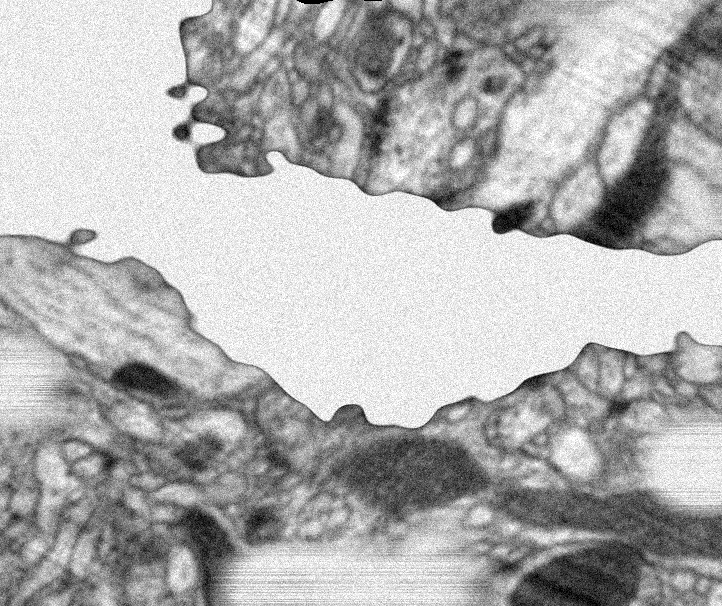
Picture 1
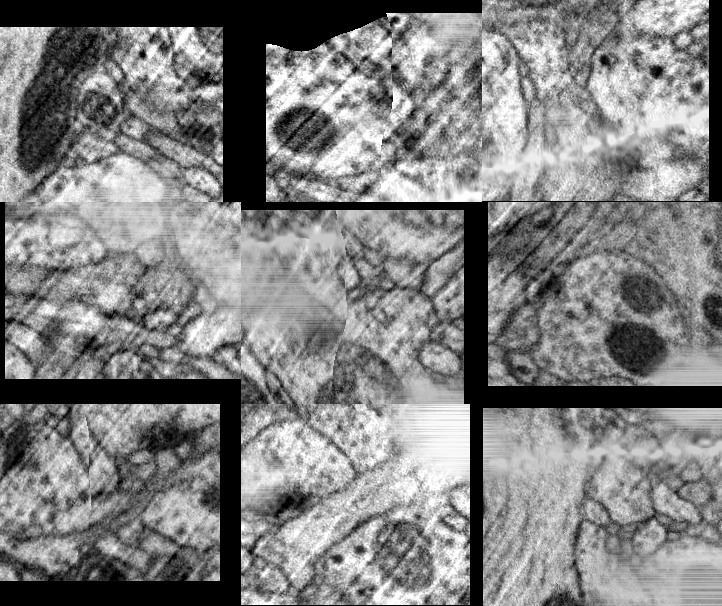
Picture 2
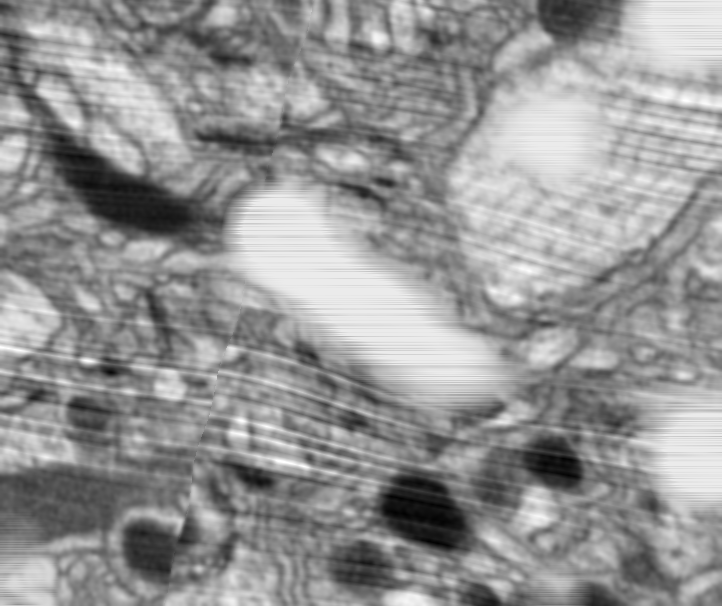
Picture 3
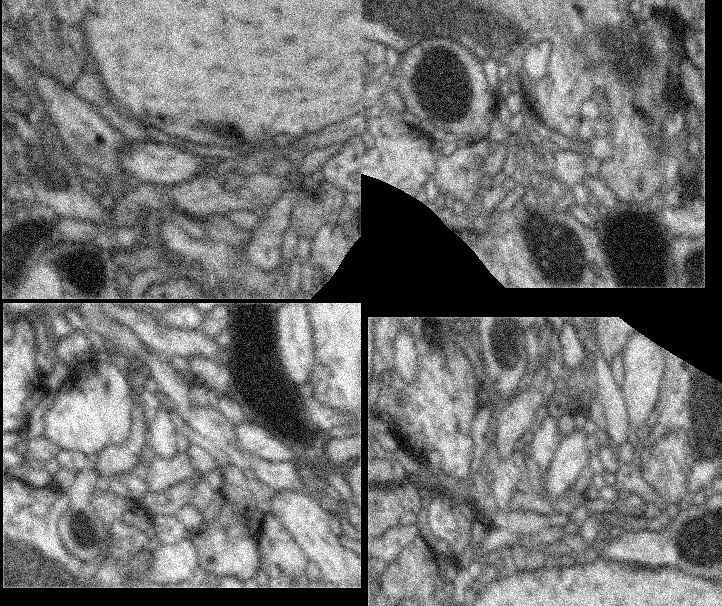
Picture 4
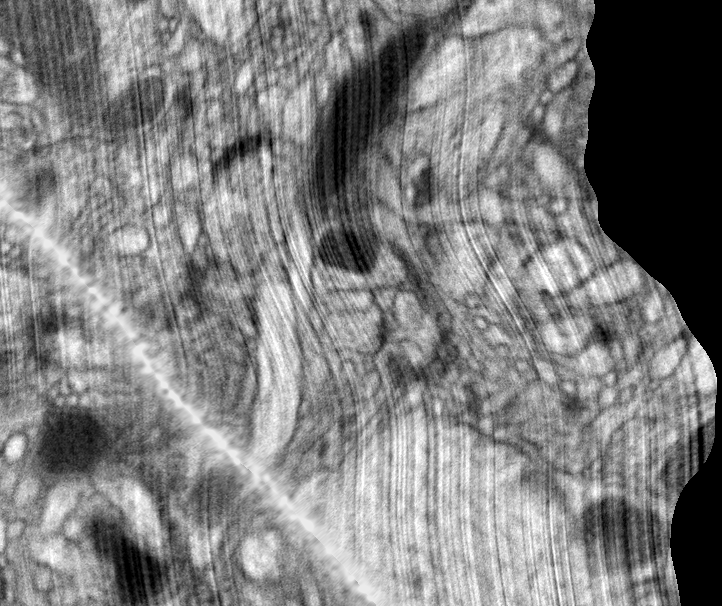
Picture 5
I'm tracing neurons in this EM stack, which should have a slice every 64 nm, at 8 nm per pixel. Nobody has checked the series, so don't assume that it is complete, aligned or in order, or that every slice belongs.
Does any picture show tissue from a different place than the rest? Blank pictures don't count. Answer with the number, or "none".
2

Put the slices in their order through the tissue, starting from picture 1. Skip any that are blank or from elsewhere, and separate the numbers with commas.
1, 4, 3, 5

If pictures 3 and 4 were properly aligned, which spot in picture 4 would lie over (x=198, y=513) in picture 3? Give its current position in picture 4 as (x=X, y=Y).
(x=472, y=97)

